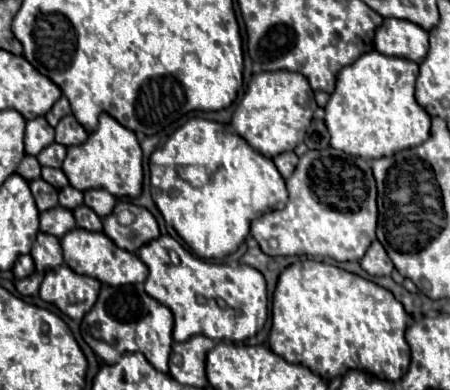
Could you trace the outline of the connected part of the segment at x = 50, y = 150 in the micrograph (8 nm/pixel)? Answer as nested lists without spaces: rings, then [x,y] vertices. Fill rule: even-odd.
[[[53,142],[51,146],[43,148],[43,150],[37,154],[37,160],[39,160],[39,164],[41,164],[41,166],[61,168],[63,158],[65,158],[65,152],[67,152],[67,148],[65,148],[65,146],[61,146],[61,144]]]

